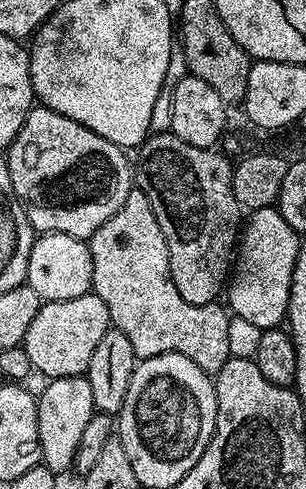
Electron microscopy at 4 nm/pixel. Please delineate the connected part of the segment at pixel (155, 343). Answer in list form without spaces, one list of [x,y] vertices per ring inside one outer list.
[[[134,189],[128,194],[126,201],[122,201],[118,213],[114,213],[114,217],[106,220],[92,234],[90,250],[92,253],[91,290],[98,297],[102,297],[103,303],[106,304],[109,324],[115,330],[126,333],[130,345],[134,345],[137,360],[149,359],[162,353],[182,353],[182,357],[190,357],[190,361],[194,361],[198,369],[215,373],[222,369],[222,365],[226,365],[228,359],[233,358],[233,320],[229,312],[219,302],[190,305],[190,301],[182,301],[182,293],[178,293],[170,277],[166,237],[162,237],[162,229],[154,217],[154,209],[150,209],[150,197],[146,197],[146,193]]]

